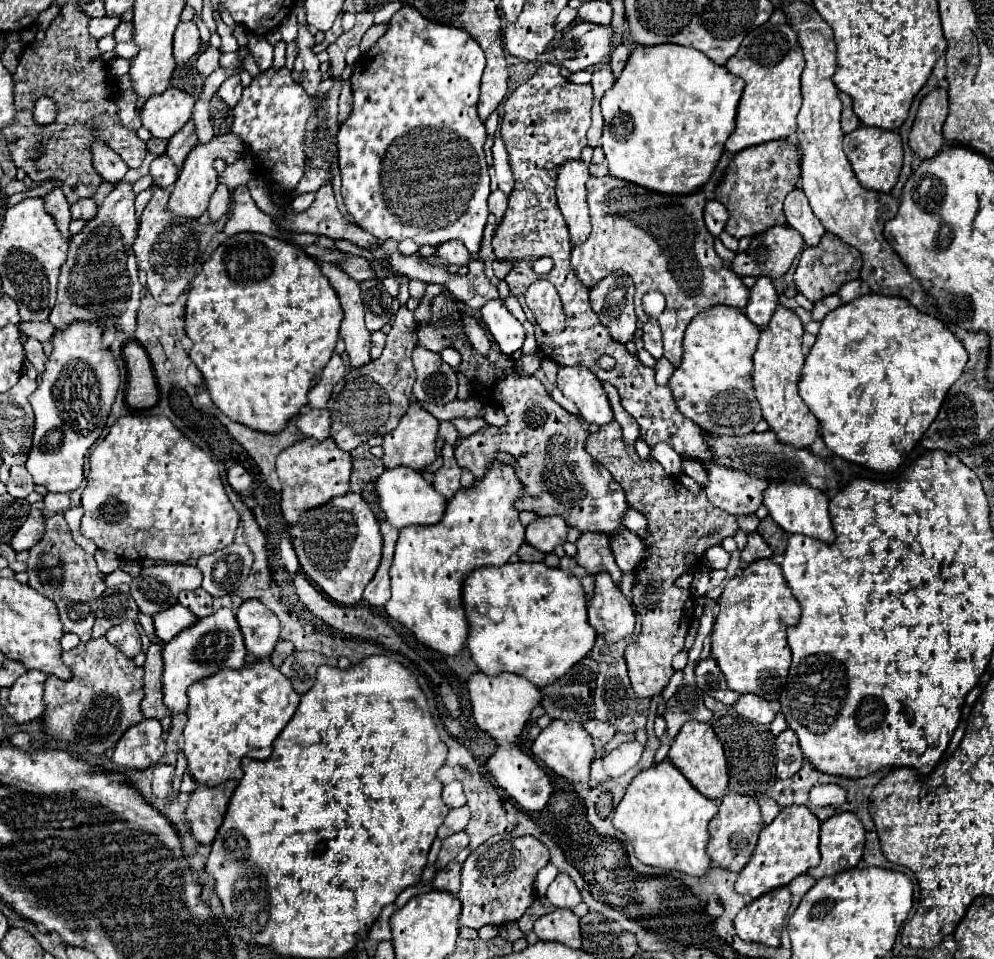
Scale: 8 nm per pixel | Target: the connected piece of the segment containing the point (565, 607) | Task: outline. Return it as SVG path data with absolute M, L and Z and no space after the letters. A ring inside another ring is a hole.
M518 561L472 571L464 581L464 609L470 621L466 647L480 671L490 677L508 671L546 687L584 659L596 641L594 627L588 625L582 583L544 563ZM490 607L498 608L490 611Z

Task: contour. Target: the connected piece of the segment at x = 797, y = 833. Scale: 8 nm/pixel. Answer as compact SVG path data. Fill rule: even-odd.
M802 805L784 807L778 813L778 817L762 829L752 859L738 873L736 891L740 895L748 895L750 899L756 899L772 889L786 887L792 879L804 875L810 867L818 867L820 865L818 831L820 831L820 821L808 807Z

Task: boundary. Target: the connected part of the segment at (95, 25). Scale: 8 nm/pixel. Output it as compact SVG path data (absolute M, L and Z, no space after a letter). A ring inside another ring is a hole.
M102 17L102 19L92 19L90 21L90 35L94 37L106 37L106 35L112 35L116 31L116 27L120 25L120 17Z

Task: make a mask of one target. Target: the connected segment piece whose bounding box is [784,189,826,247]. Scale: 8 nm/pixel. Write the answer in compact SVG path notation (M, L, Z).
M794 189L794 193L790 193L786 197L784 213L786 213L788 223L804 237L806 247L818 245L818 241L822 239L826 229L822 227L822 223L812 213L812 209L808 205L808 199L806 199L802 189Z

